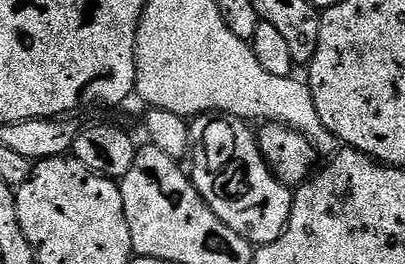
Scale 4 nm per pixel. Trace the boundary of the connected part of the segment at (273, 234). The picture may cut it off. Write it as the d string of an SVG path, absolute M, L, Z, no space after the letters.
M234 114L224 116L198 116L192 119L189 127L191 143L191 159L193 170L191 177L195 188L203 196L203 200L227 224L227 228L235 228L239 236L243 236L254 247L260 248L271 244L285 231L289 222L289 213L293 207L294 191L281 183L273 175L273 170L261 155L261 144L256 133L249 131L250 123L244 118L236 118Z

